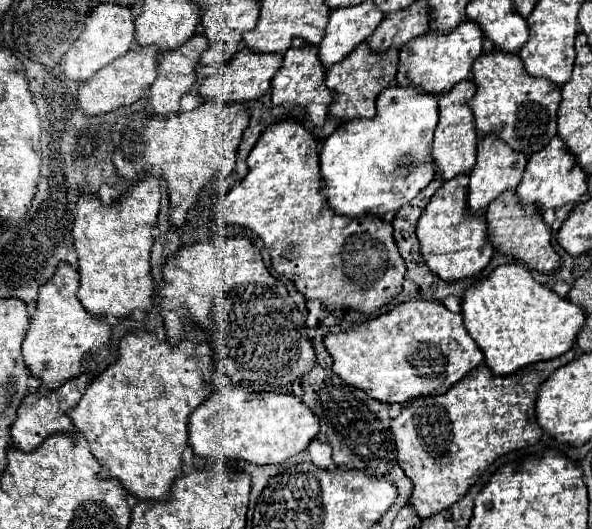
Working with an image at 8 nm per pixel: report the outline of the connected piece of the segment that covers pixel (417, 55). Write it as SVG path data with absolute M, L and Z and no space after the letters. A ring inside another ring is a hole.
M463 20L457 30L451 32L425 32L413 40L409 40L399 52L399 70L397 84L415 86L421 92L439 96L449 92L457 82L467 80L471 76L471 68L475 58L483 48L483 30L479 24Z

